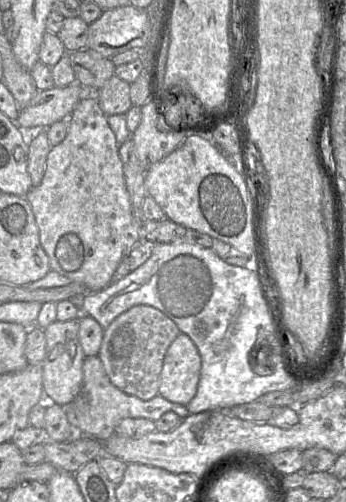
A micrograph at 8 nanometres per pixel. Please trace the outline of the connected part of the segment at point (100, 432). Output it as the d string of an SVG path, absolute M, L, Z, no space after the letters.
M98 356L85 357L82 387L74 400L64 409L69 423L77 434L90 436L99 441L106 441L111 437L115 433L116 425L124 418L146 418L157 421L169 411L175 412L182 419L190 414L186 405L170 402L159 394L150 400L142 400L123 392L112 384Z

